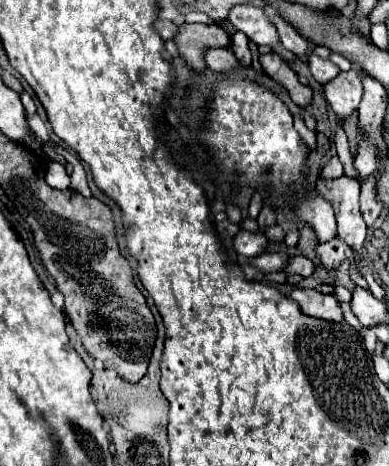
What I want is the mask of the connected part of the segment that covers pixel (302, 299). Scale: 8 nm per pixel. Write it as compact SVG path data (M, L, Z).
M297 288L289 294L293 302L299 304L301 312L305 316L315 316L331 322L341 322L343 312L339 308L339 302L331 294L321 294L317 290L307 290L307 288Z

